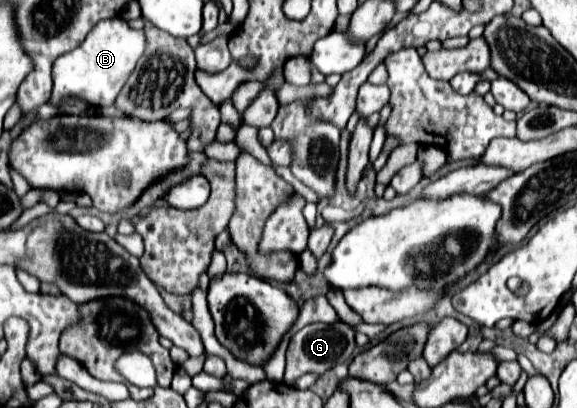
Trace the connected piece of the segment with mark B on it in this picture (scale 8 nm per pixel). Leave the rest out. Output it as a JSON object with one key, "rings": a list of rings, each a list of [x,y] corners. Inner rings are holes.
{"rings":[[[121,17],[105,19],[93,27],[87,39],[73,51],[61,55],[53,65],[53,93],[49,103],[81,99],[95,107],[111,107],[127,83],[137,59],[145,53],[145,33],[127,25]]]}

